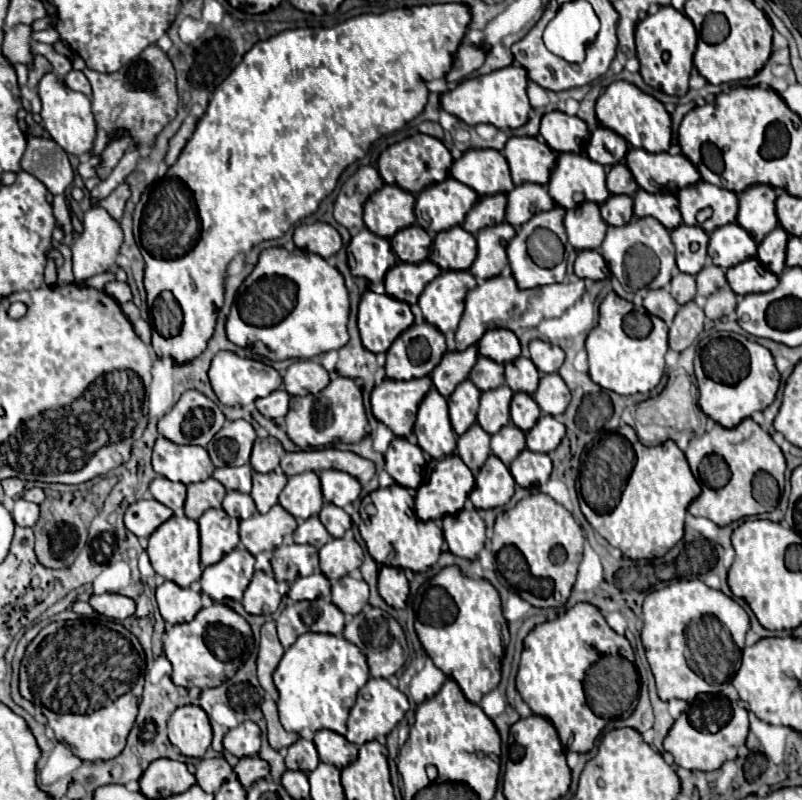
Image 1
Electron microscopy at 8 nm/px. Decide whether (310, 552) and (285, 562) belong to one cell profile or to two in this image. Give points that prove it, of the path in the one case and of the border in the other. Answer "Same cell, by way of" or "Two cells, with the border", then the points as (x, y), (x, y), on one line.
Same cell, by way of (301, 555)

